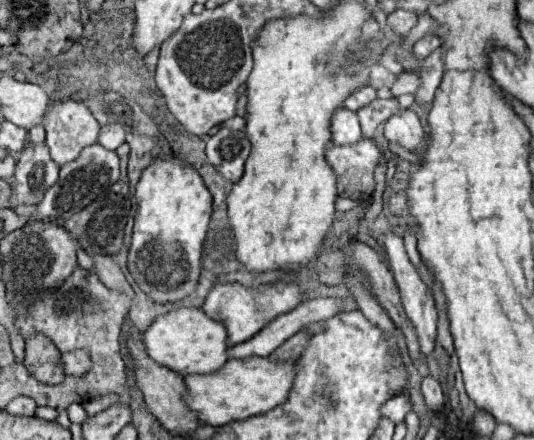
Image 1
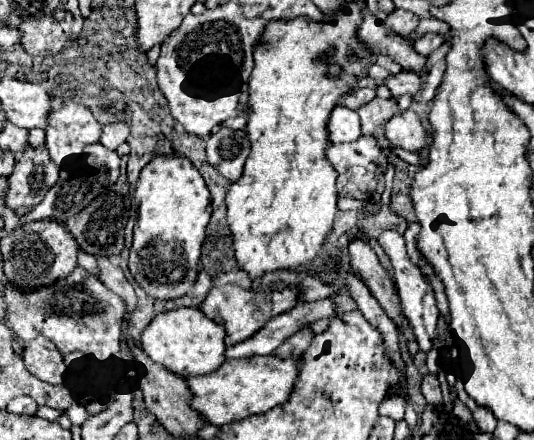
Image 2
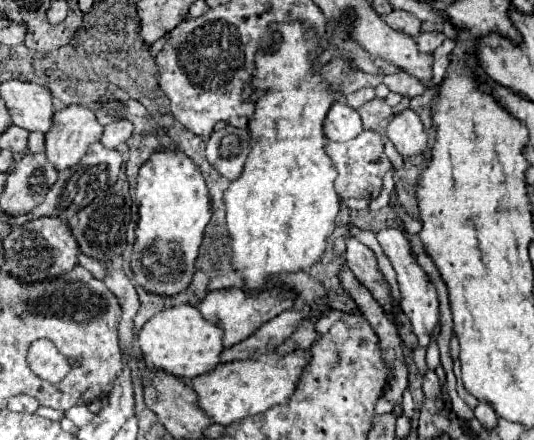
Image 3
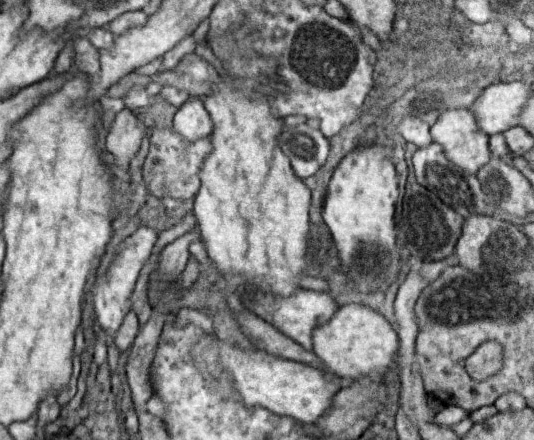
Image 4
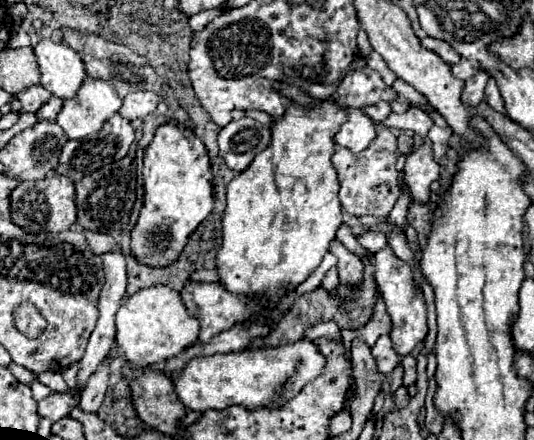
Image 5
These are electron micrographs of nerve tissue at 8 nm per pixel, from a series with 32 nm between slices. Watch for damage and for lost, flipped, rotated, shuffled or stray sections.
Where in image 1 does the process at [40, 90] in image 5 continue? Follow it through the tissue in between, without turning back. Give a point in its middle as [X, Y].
[12, 138]

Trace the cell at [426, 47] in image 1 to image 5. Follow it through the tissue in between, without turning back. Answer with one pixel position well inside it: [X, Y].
[466, 68]

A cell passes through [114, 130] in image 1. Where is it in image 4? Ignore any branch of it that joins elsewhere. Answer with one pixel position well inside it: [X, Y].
[413, 130]

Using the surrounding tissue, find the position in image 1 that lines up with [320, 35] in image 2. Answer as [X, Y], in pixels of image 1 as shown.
[320, 35]

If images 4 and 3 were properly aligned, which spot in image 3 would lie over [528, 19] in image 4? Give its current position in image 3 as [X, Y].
[5, 19]

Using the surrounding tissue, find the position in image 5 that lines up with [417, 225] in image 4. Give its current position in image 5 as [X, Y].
[117, 199]

